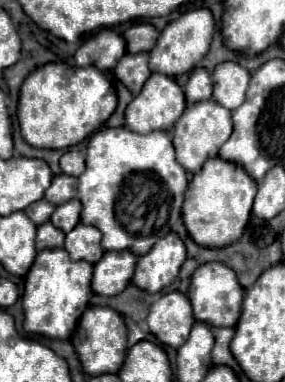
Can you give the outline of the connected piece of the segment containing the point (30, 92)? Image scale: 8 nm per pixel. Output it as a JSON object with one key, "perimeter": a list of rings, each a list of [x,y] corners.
{"perimeter":[[[66,62],[44,64],[24,80],[18,100],[22,138],[34,148],[70,148],[96,132],[116,110],[118,96],[112,82],[94,66],[78,68]]]}

